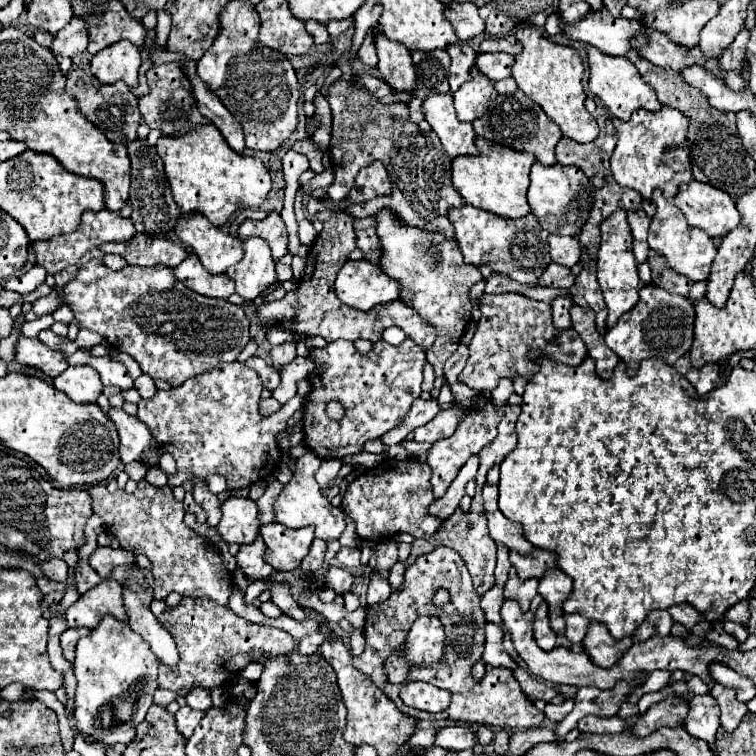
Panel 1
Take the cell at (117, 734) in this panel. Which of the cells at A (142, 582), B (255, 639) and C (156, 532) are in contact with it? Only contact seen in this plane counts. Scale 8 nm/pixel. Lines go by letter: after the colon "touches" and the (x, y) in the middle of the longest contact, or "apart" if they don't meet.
A: touches (144, 641)
B: touches (157, 676)
C: apart

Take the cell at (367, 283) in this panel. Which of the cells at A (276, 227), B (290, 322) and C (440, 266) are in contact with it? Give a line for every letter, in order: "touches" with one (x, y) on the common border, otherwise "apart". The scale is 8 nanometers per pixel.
A: apart
B: touches (351, 306)
C: touches (392, 278)

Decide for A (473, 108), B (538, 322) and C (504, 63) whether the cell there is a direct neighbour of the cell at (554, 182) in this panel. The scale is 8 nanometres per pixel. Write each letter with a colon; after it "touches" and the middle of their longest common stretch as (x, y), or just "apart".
A: apart
B: apart
C: apart

